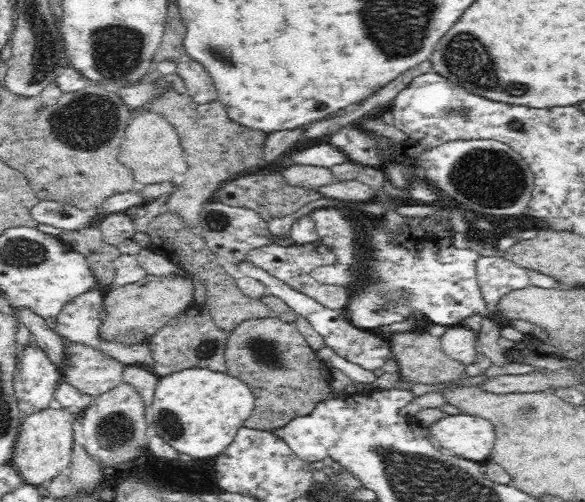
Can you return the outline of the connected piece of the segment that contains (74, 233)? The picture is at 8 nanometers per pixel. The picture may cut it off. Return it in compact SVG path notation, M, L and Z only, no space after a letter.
M94 224L80 230L65 230L58 239L65 244L74 245L89 261L91 273L101 287L114 285L116 268L113 261L121 254L119 249L101 237Z

